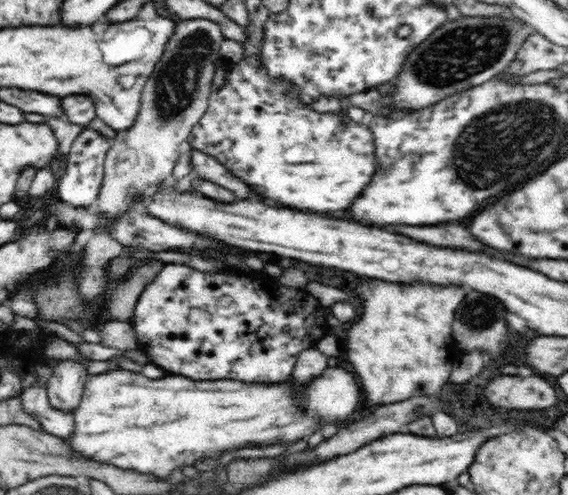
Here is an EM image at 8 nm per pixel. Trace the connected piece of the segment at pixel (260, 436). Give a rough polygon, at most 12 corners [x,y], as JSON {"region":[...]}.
{"region":[[89,374],[66,443],[158,479],[294,443],[362,405],[286,383]]}

